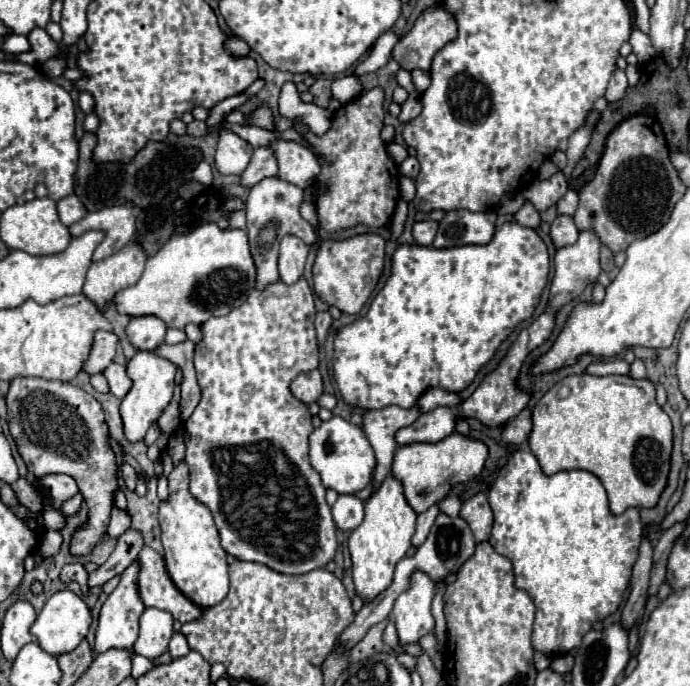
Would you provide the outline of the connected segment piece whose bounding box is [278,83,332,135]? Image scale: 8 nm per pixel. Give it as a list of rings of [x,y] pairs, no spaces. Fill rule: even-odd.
[[[286,83],[278,99],[280,115],[292,119],[294,123],[304,123],[314,135],[324,135],[330,129],[332,113],[314,103],[304,103],[294,83]]]

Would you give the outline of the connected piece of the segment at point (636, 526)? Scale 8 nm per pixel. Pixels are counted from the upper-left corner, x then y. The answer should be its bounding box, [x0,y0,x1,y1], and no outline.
[488,449,642,657]

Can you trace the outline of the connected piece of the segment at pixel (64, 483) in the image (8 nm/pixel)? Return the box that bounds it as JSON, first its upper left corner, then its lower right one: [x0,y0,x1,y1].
[34,475,78,509]

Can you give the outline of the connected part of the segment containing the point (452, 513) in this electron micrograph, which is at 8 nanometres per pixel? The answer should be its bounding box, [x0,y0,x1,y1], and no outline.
[438,493,460,517]

